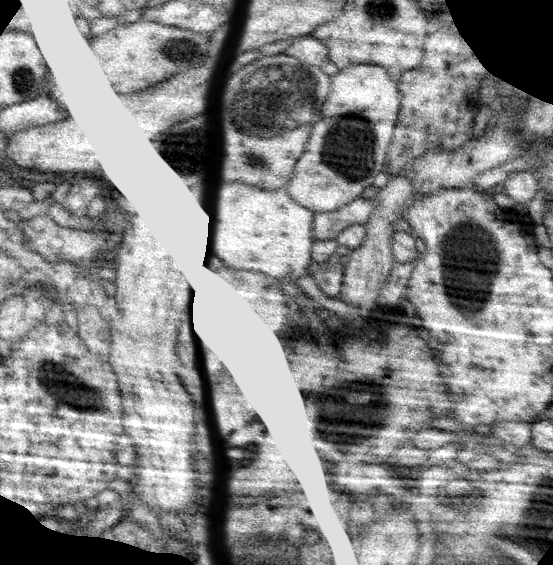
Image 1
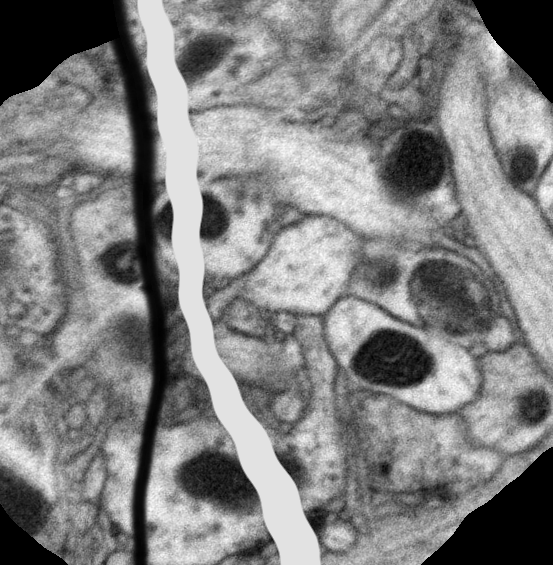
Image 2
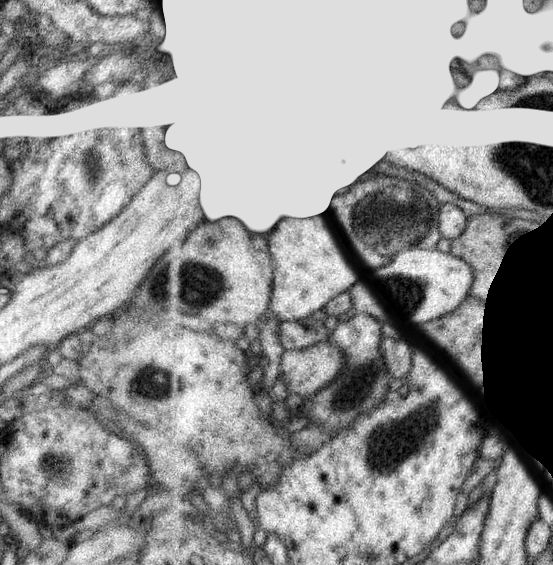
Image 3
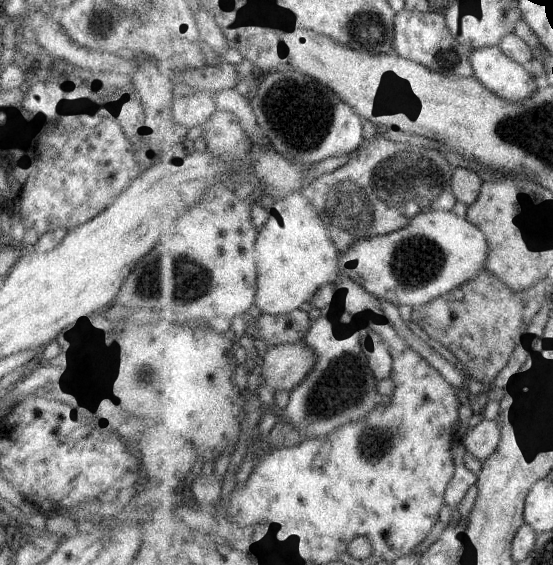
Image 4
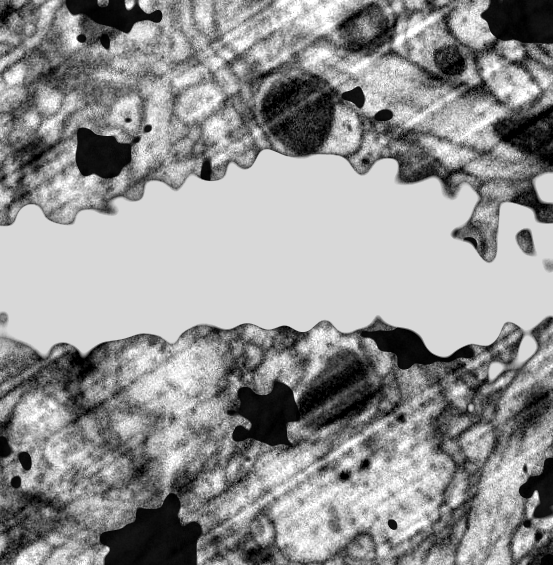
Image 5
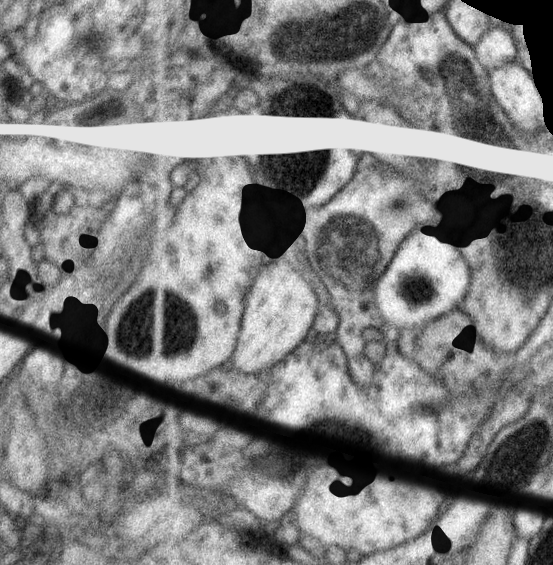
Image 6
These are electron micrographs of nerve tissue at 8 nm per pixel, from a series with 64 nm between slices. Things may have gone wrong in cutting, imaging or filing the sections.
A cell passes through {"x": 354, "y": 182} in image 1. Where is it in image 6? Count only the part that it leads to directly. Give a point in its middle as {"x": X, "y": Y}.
{"x": 427, "y": 275}

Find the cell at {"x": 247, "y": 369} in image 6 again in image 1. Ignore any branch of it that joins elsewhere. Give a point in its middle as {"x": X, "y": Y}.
{"x": 250, "y": 226}

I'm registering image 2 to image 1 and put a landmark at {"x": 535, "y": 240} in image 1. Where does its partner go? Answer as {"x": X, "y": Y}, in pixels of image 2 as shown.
{"x": 250, "y": 554}

